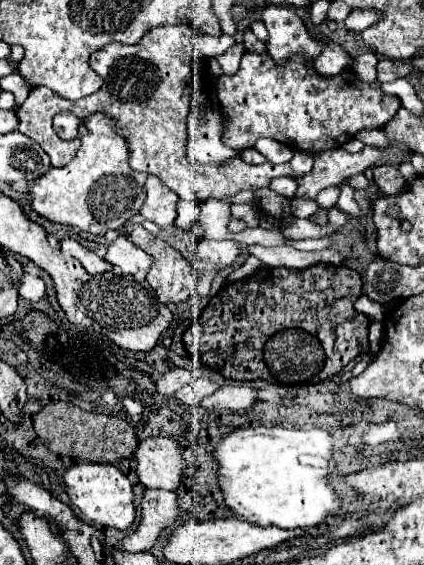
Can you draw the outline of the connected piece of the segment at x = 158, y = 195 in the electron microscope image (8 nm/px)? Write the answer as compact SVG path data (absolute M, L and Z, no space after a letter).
M148 176L146 180L146 202L140 210L140 214L146 220L156 222L158 226L172 226L176 220L176 204L178 204L178 194L172 192L168 186L164 186L164 182L158 176Z

